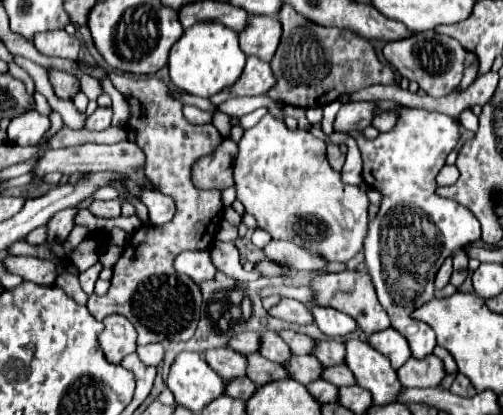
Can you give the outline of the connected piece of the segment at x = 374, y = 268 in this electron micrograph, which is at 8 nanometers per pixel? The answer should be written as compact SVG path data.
M378 101L378 105L382 105L380 113L388 109L398 113L394 129L372 141L364 139L360 131L350 133L362 153L364 183L372 183L384 195L364 241L366 269L376 287L380 305L390 315L392 327L406 337L412 355L422 359L432 353L436 337L430 325L410 317L410 313L434 299L434 277L440 265L454 251L480 239L480 223L468 209L436 193L436 175L460 137L456 121L448 115L404 107L396 101Z

